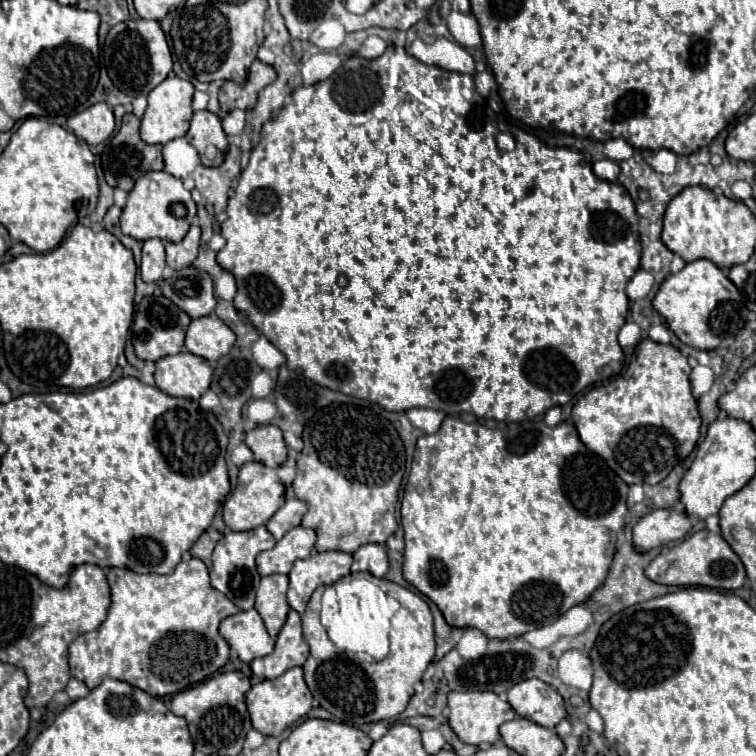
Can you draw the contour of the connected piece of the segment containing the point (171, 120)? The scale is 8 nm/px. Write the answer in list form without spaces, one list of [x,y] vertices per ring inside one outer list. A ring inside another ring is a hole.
[[[167,76],[157,88],[149,92],[149,104],[145,116],[141,118],[141,138],[147,144],[165,144],[173,138],[185,136],[189,130],[189,120],[193,116],[191,100],[193,100],[193,84],[189,80],[181,80],[177,76]]]

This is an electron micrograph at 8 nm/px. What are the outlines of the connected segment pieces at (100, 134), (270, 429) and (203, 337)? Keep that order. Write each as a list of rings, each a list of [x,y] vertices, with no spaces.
[[[105,102],[93,104],[91,108],[71,116],[67,120],[67,128],[79,138],[83,138],[89,146],[97,146],[113,134],[115,128],[113,110]]]
[[[267,424],[253,428],[247,432],[245,444],[251,448],[255,460],[269,468],[277,468],[287,460],[287,444],[279,426]]]
[[[217,316],[195,318],[187,328],[185,348],[205,360],[219,360],[233,344],[235,334]]]

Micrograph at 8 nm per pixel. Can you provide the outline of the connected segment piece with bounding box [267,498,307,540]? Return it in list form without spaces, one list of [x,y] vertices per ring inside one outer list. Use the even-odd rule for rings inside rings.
[[[291,498],[269,518],[267,530],[275,536],[275,540],[281,540],[289,530],[301,524],[305,512],[307,512],[307,504],[301,502],[299,498]]]

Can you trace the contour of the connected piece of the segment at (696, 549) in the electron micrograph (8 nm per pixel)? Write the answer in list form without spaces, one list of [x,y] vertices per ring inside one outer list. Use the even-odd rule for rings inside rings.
[[[699,530],[669,548],[667,552],[655,556],[645,568],[645,576],[657,584],[667,586],[707,586],[717,590],[735,590],[741,588],[745,582],[745,568],[739,556],[723,540],[723,536],[709,530]]]

